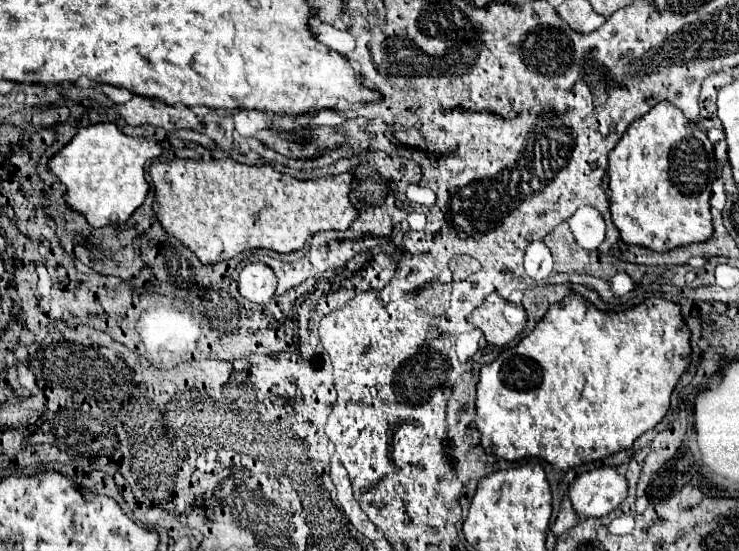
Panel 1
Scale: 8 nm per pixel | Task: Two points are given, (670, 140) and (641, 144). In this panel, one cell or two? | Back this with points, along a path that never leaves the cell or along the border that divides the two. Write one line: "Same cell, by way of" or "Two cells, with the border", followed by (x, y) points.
Same cell, by way of (661, 137)

